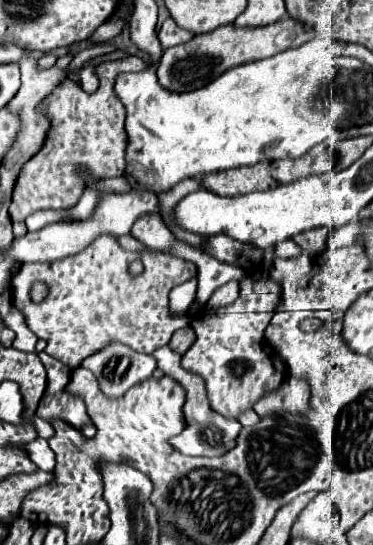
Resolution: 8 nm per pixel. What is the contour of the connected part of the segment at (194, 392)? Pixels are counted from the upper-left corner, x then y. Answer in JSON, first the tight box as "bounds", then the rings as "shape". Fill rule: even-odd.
{"bounds":[151,345,241,457],"shape":[[[165,345],[157,351],[151,353],[151,357],[157,361],[157,367],[163,371],[163,375],[179,381],[179,385],[187,391],[185,395],[185,407],[183,407],[183,413],[185,413],[185,423],[187,427],[183,429],[181,435],[173,437],[171,443],[185,455],[205,455],[205,457],[215,457],[215,455],[223,455],[227,451],[231,451],[235,447],[235,439],[241,431],[241,423],[235,421],[235,419],[227,419],[219,413],[215,413],[211,407],[209,407],[209,401],[207,401],[207,393],[205,393],[205,381],[189,371],[185,371],[181,367],[181,357],[173,355],[173,351]]]}

